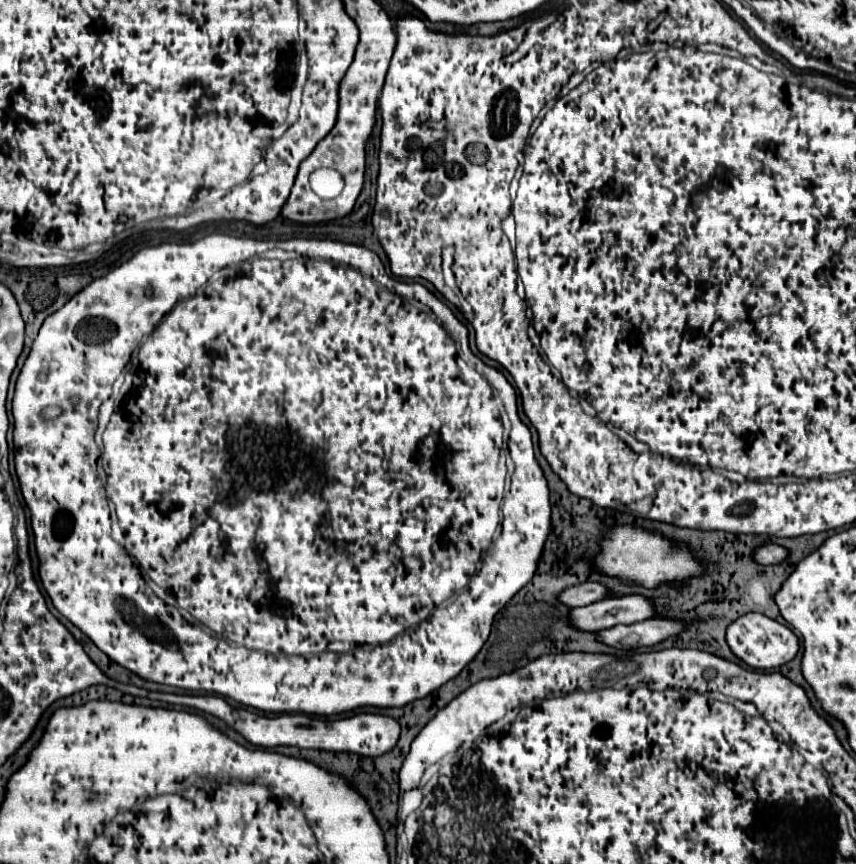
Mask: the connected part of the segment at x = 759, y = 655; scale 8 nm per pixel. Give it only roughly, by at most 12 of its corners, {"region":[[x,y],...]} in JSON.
{"region":[[747,613],[727,629],[731,651],[753,669],[789,663],[791,629]]}

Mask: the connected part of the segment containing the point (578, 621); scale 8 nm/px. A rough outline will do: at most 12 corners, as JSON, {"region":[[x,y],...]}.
{"region":[[641,595],[571,609],[575,629],[601,631],[655,615]]}

